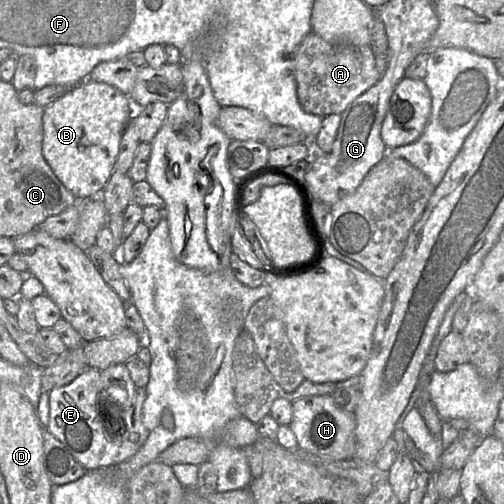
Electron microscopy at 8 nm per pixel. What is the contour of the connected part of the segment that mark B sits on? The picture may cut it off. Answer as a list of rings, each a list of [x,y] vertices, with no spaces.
[[[86,79],[51,105],[43,114],[43,156],[60,182],[77,198],[99,197],[115,169],[116,158],[123,132],[132,119],[136,108],[129,96],[117,88]]]

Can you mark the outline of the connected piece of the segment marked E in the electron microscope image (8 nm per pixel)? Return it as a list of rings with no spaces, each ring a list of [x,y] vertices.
[[[87,367],[70,384],[49,393],[49,424],[47,430],[58,439],[87,470],[108,467],[128,460],[144,445],[149,431],[140,418],[133,418],[133,434],[113,438],[106,429],[104,401],[100,393],[100,372]]]

